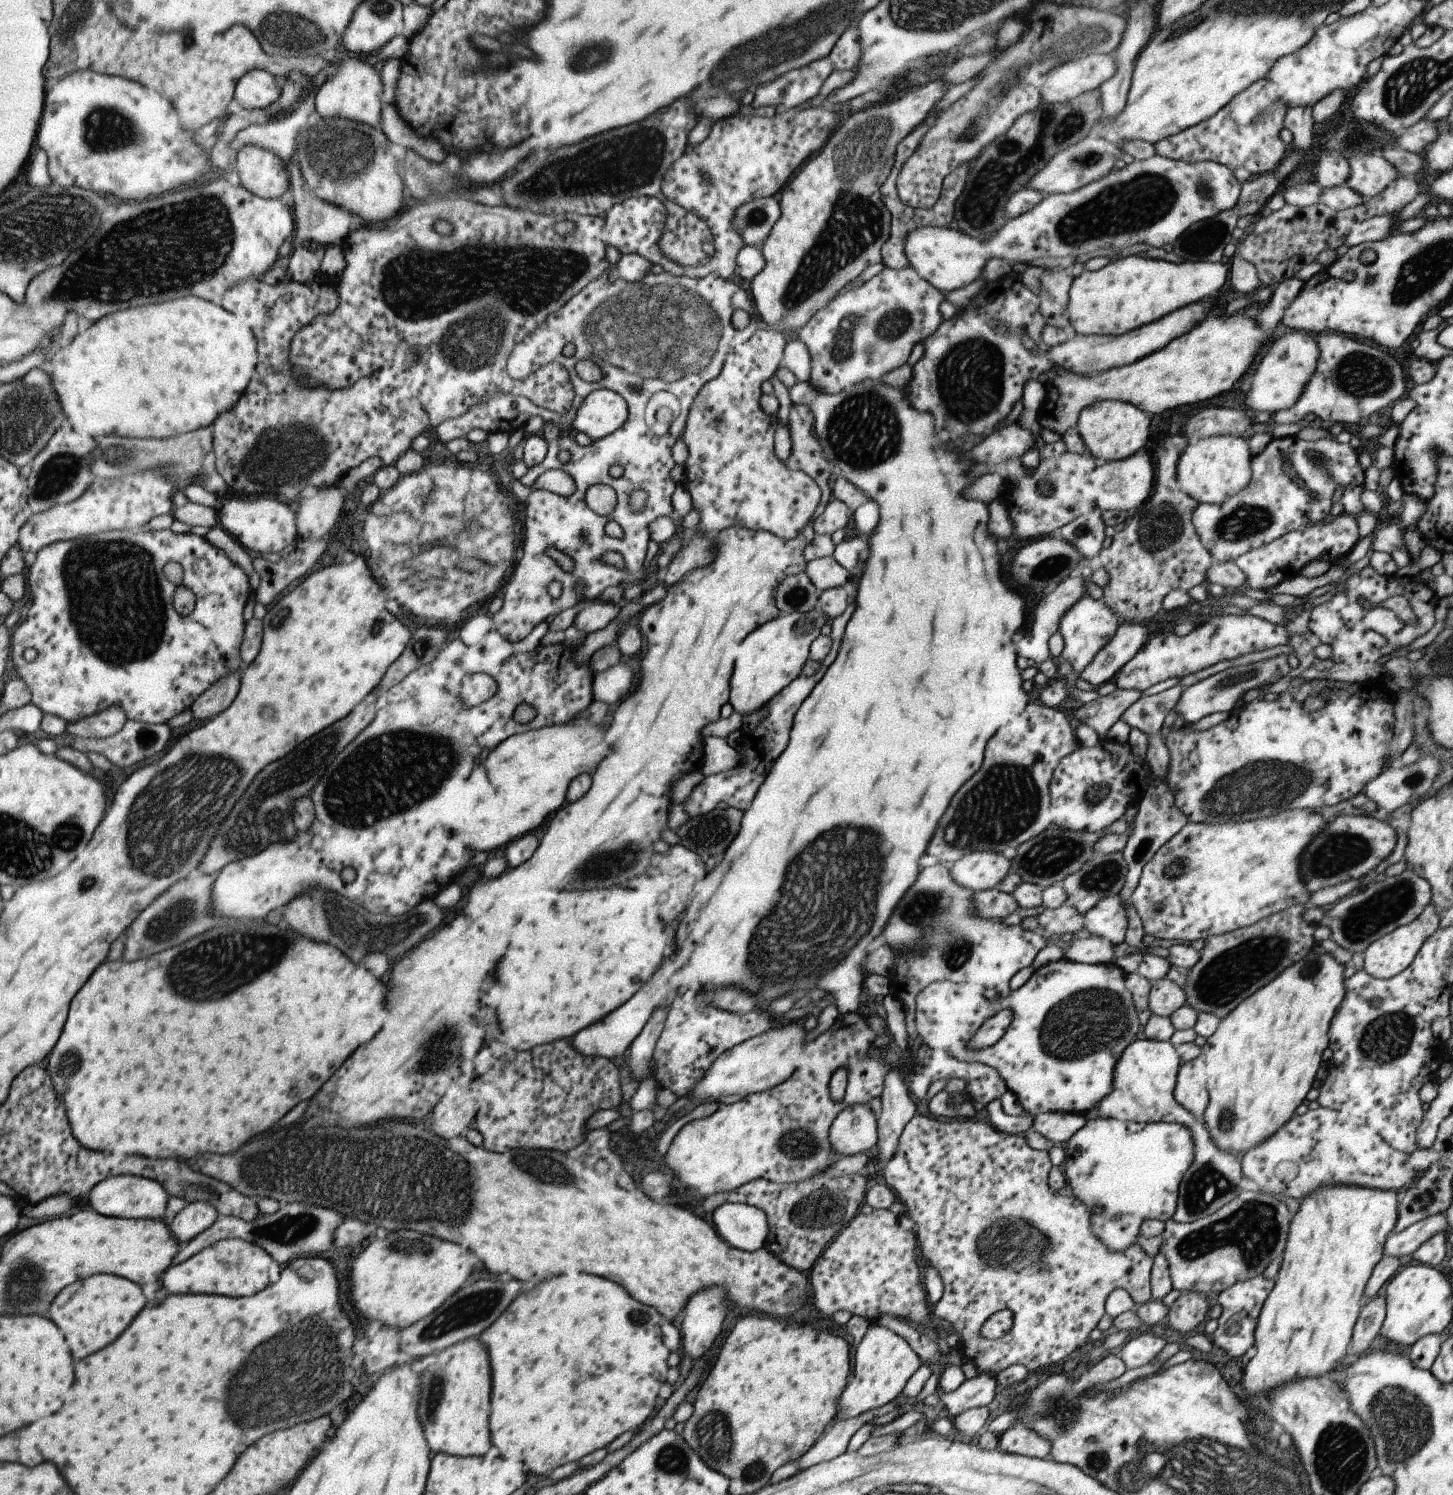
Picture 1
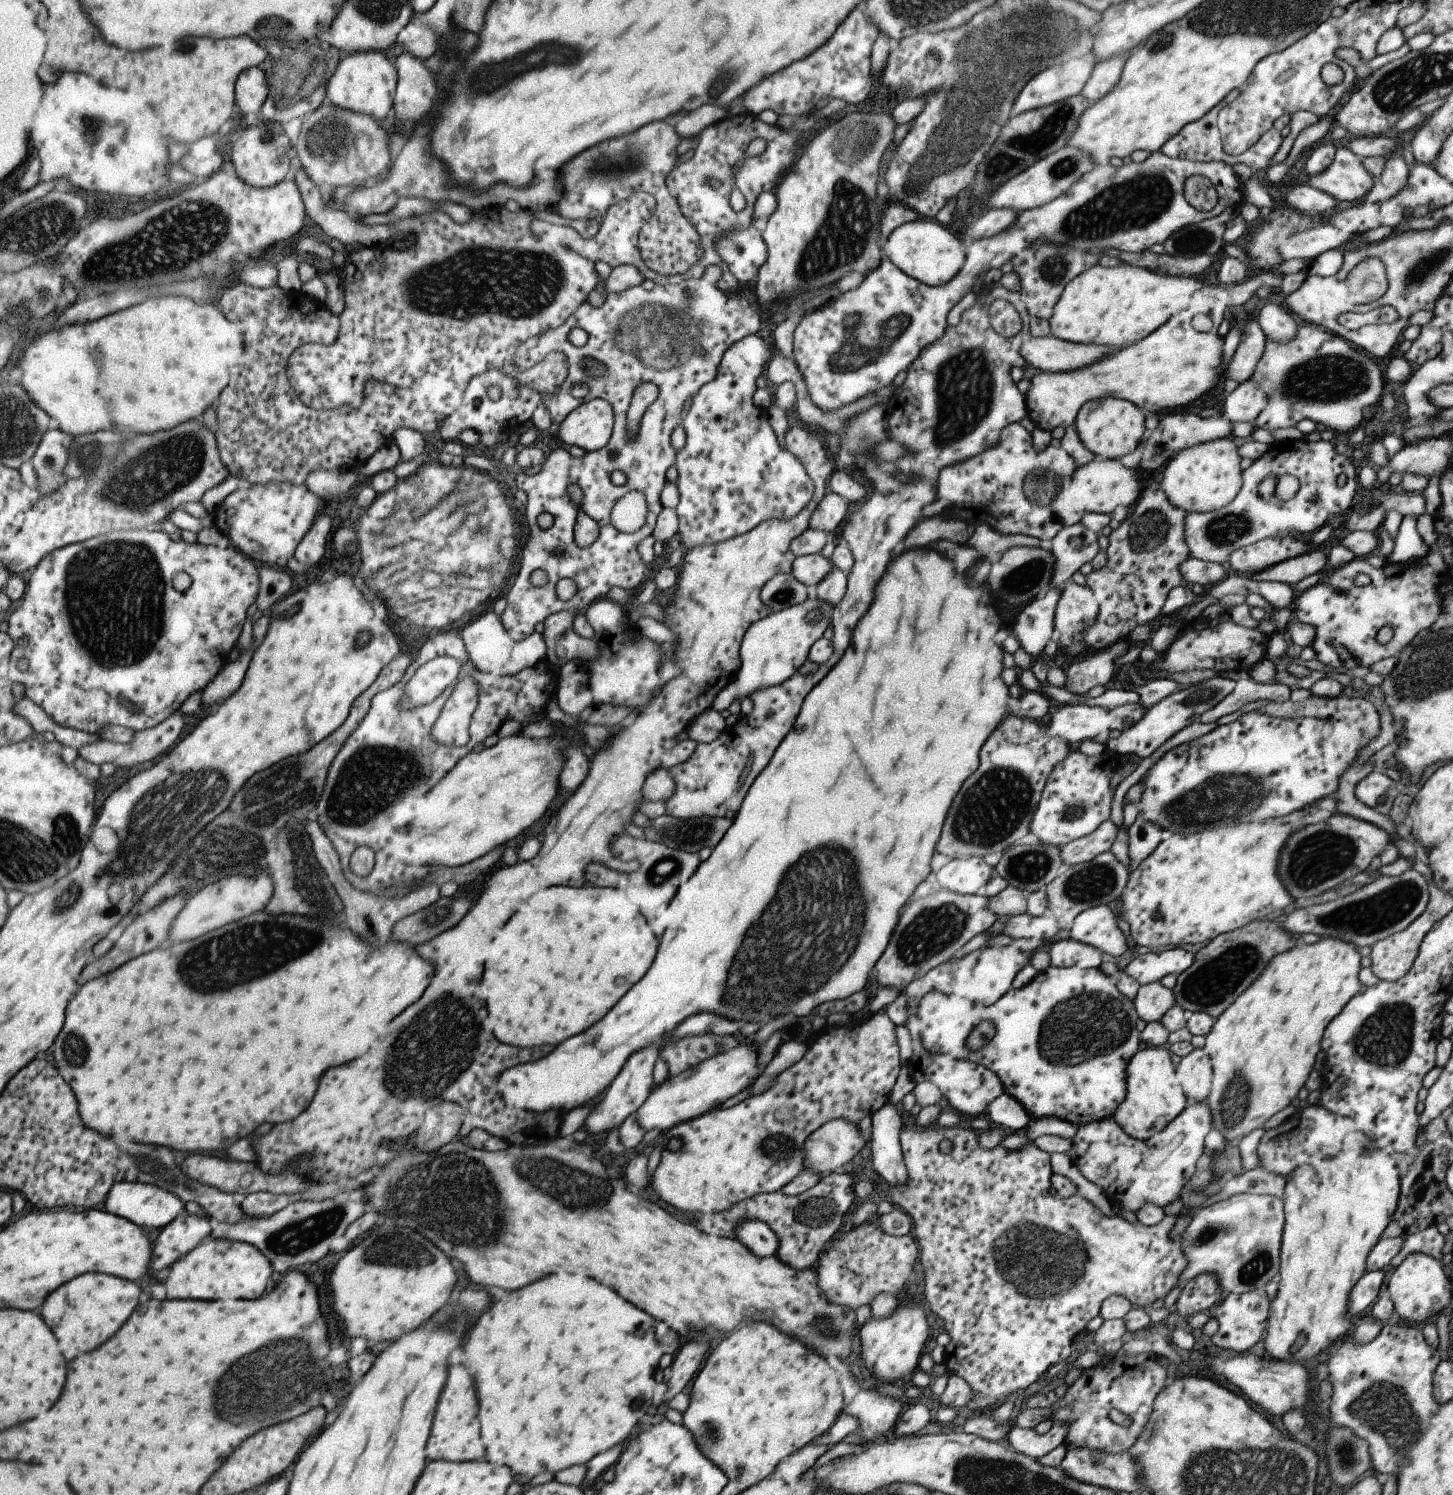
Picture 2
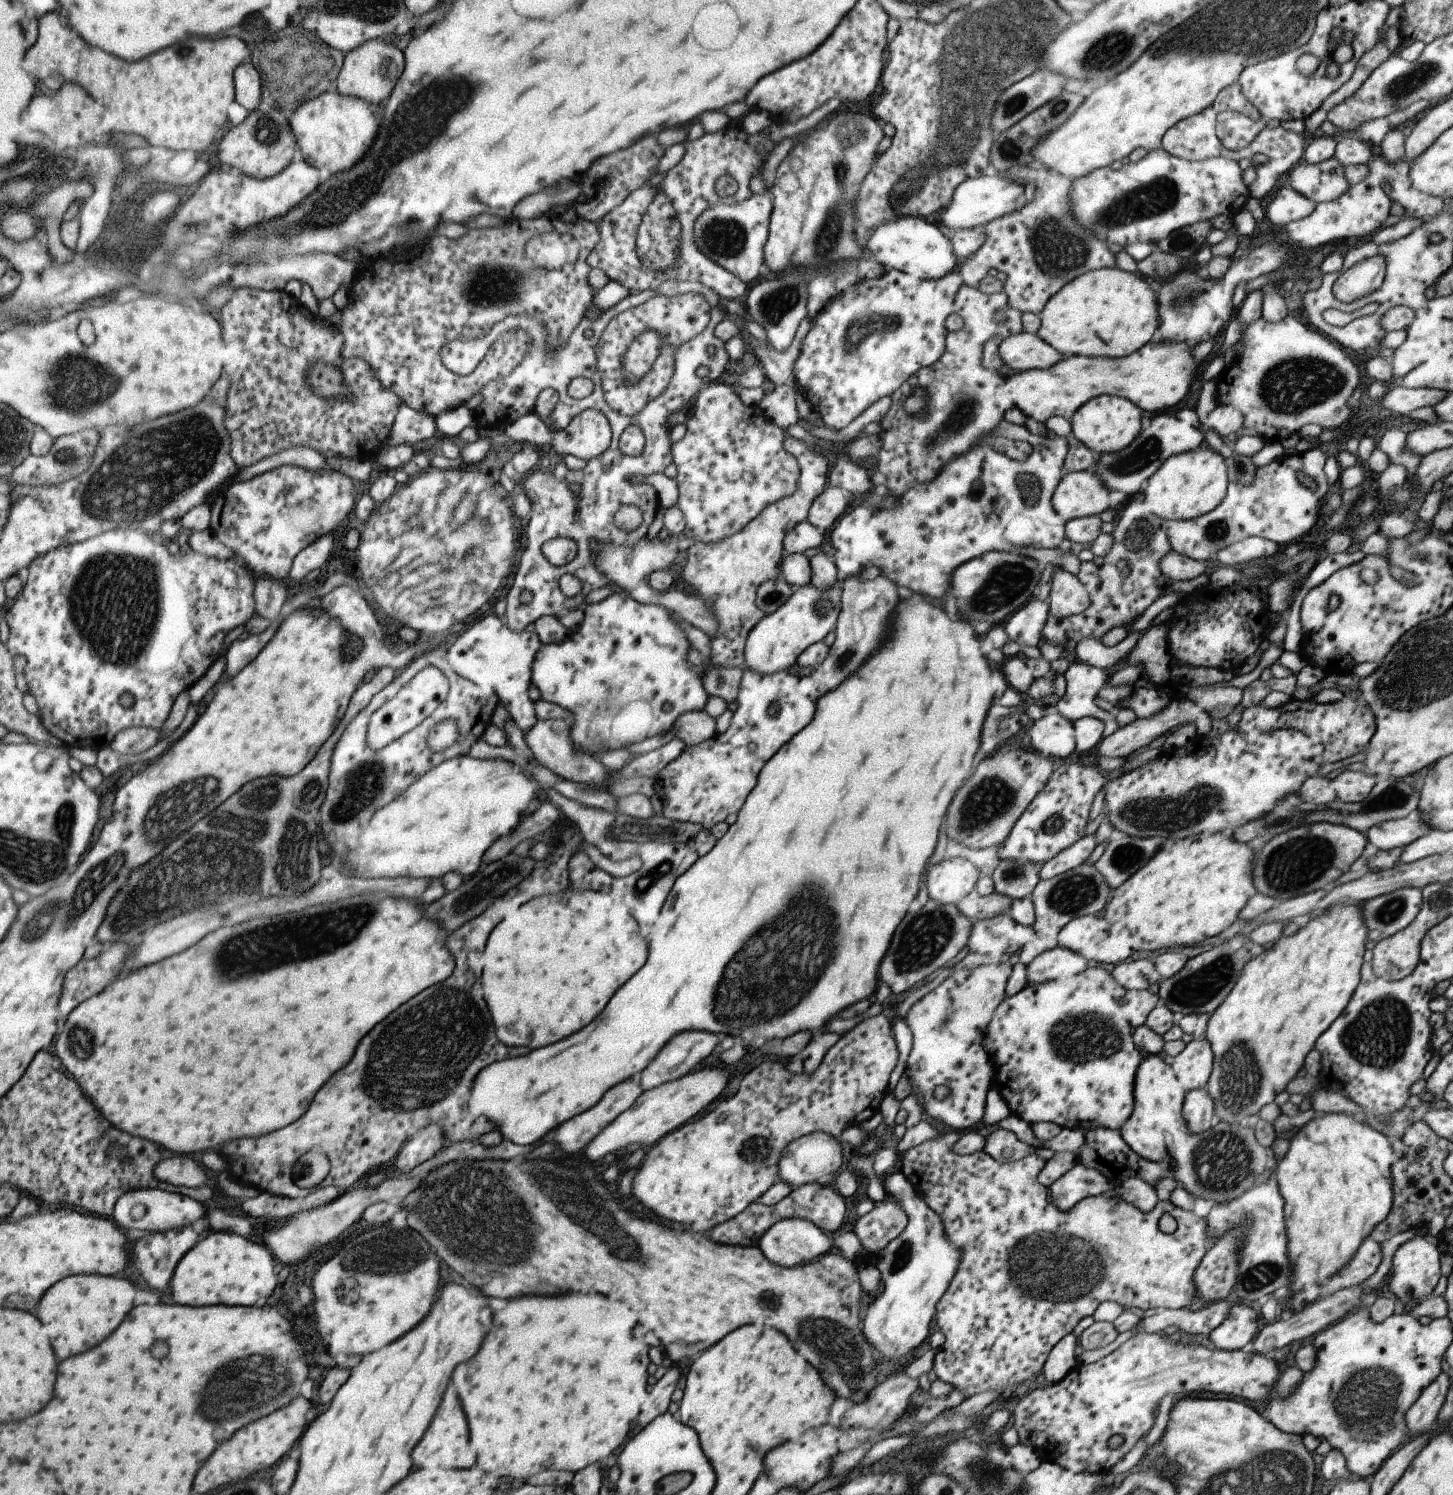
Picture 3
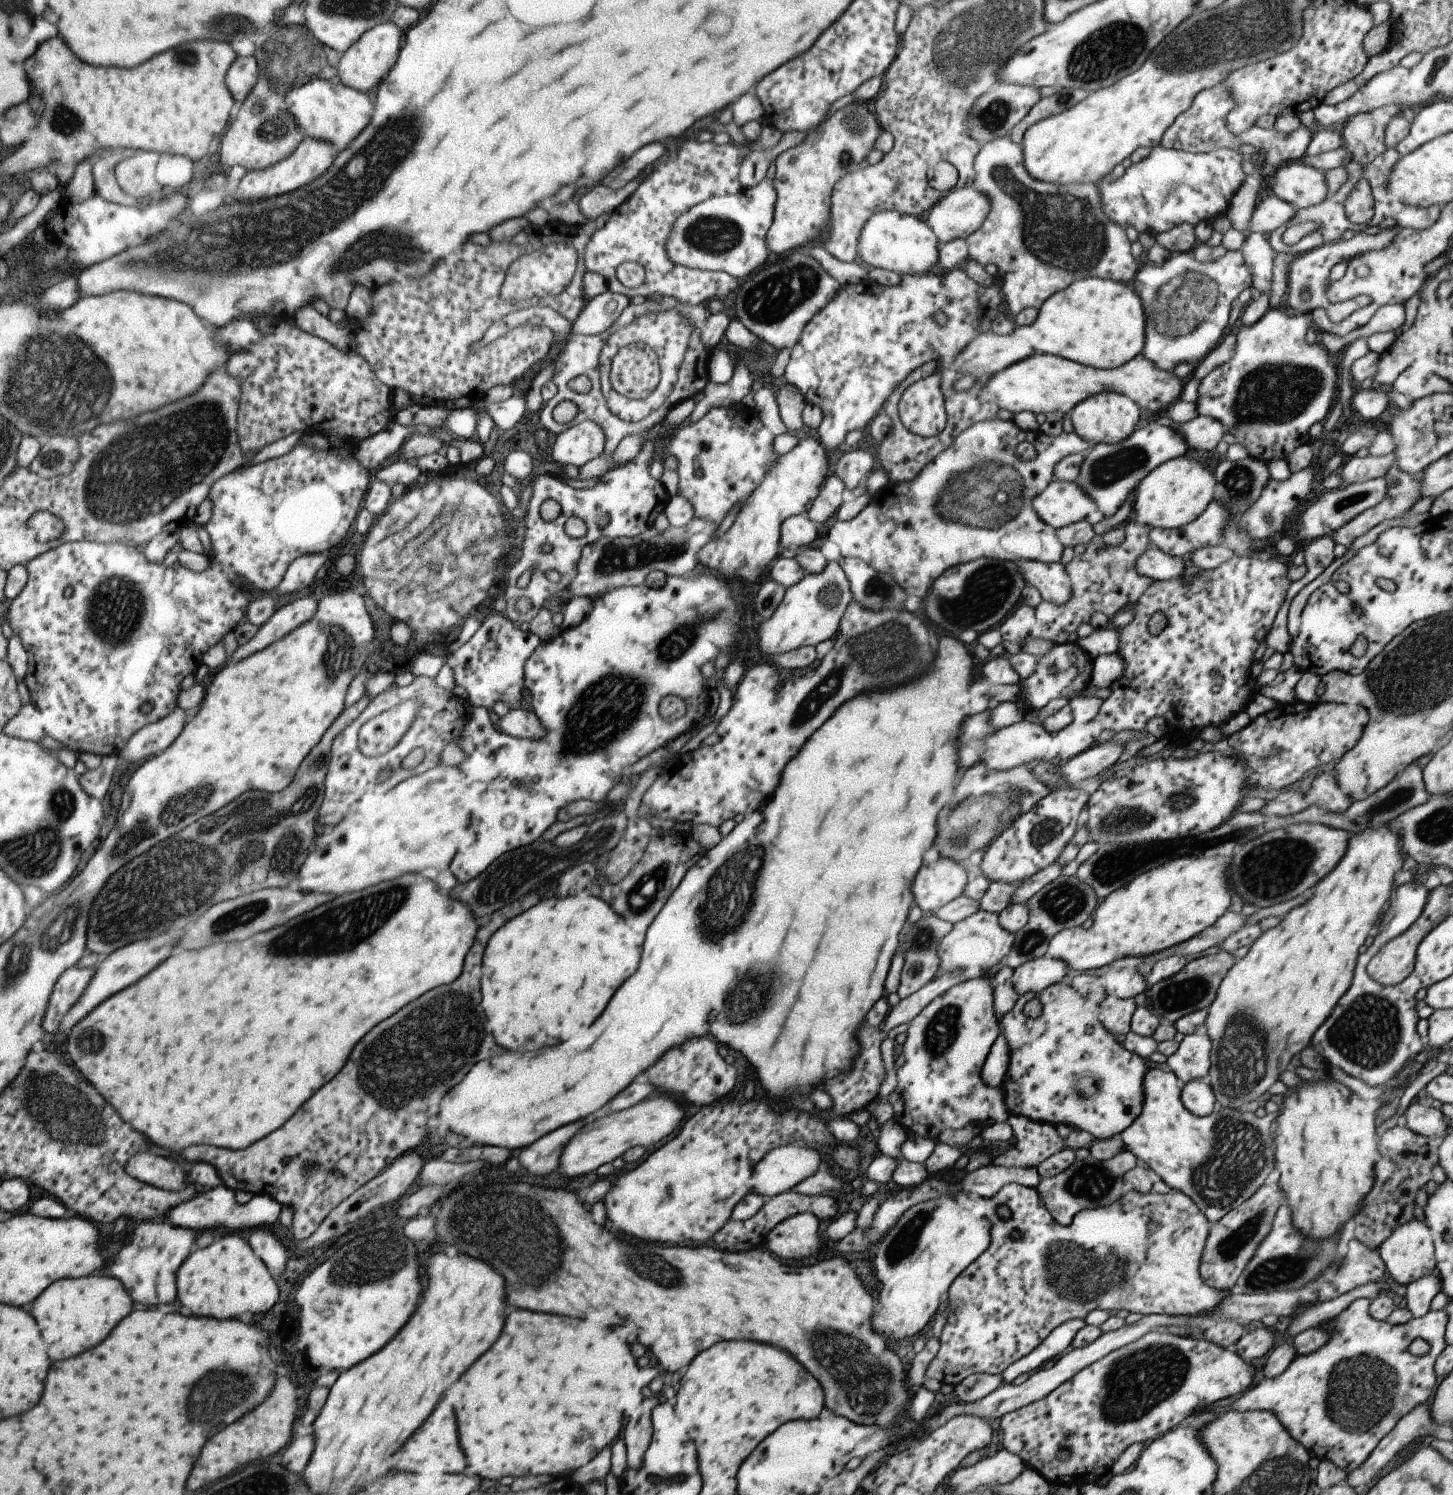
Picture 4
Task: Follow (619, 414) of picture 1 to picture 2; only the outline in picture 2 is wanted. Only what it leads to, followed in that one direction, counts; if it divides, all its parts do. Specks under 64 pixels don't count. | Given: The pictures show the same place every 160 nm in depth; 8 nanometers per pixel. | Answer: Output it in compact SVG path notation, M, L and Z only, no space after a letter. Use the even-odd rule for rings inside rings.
M594 398L576 406L561 422L557 439L562 442L561 447L566 444L578 446L584 452L596 451L604 447L609 440L614 423L613 409L606 400Z

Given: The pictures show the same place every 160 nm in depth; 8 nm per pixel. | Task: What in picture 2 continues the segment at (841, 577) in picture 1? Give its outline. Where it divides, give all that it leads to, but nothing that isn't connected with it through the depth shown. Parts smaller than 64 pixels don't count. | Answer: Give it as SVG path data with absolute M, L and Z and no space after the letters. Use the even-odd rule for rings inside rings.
M820 553L801 555L793 559L789 573L801 584L815 586L831 572L833 567L828 558L824 558Z

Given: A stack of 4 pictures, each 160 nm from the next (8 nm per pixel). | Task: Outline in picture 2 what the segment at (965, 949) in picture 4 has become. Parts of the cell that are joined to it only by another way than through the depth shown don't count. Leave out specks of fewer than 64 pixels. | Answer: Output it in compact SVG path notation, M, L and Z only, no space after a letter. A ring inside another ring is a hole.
M1029 913L1010 916L1005 928L999 934L1009 935L1009 938L1052 939L1059 930L1056 920L1051 917L1034 917Z

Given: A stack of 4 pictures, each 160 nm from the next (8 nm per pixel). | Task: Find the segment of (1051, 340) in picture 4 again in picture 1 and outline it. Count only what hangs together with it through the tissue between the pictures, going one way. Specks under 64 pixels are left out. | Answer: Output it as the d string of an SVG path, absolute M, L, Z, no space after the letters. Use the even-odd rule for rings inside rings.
M1131 255L1111 260L1096 271L1081 271L1072 279L1068 290L1069 333L1119 336L1156 321L1176 308L1213 298L1228 279L1228 267L1225 260L1176 264Z

